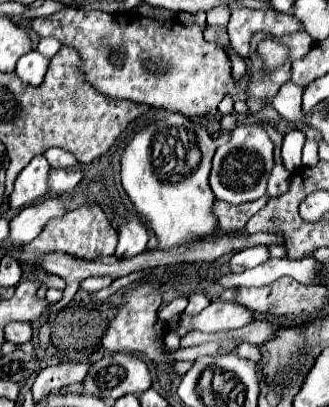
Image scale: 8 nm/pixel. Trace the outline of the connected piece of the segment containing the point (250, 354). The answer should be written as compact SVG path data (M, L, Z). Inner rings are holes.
M241 344L235 352L237 352L237 356L243 356L245 360L251 360L251 362L259 360L259 346L255 346L255 344Z

